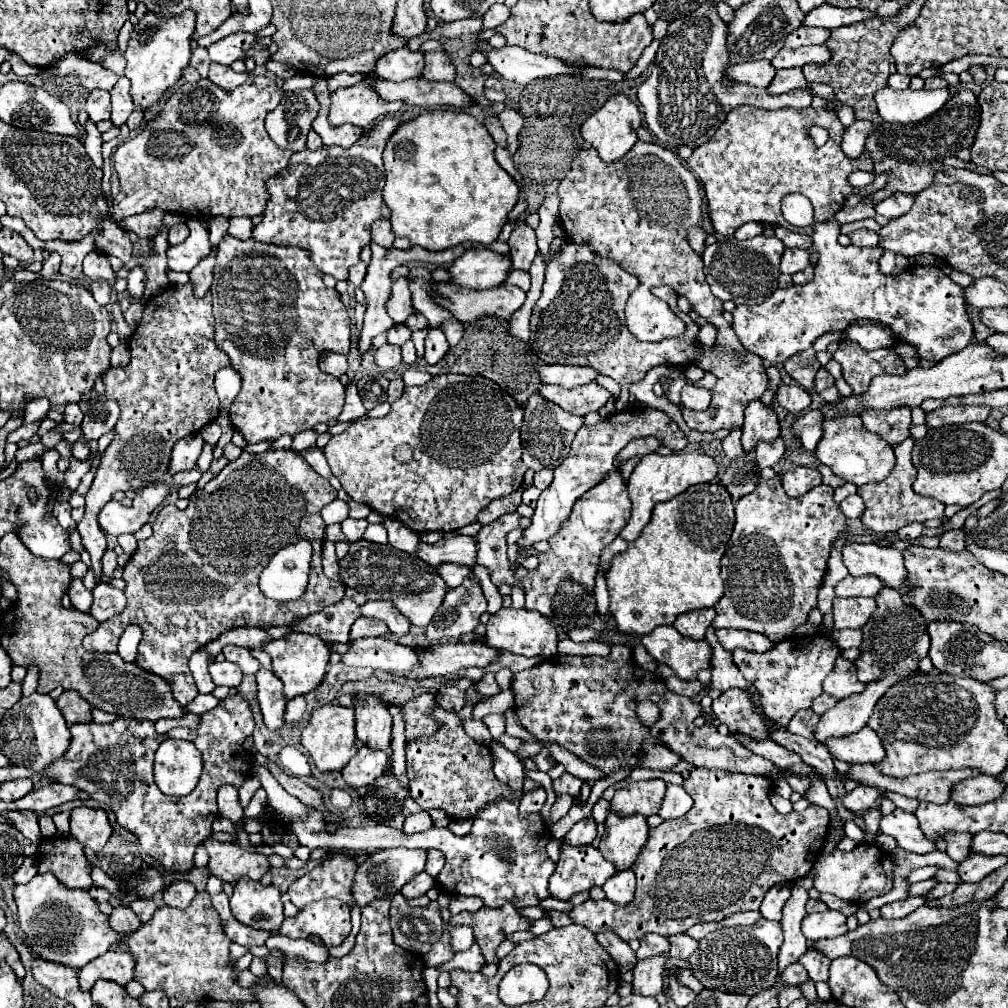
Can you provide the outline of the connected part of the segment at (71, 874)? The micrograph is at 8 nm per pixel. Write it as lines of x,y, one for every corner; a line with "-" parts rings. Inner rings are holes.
47,837
39,845
39,873
51,871
67,889
83,889
89,891
93,887
91,881
91,871
89,871
89,861
83,853
83,847
75,841
75,837

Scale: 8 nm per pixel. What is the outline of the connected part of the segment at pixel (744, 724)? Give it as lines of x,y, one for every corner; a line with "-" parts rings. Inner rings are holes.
729,689
713,701
711,709
729,731
741,731
755,739
771,739
773,723
755,707
749,691

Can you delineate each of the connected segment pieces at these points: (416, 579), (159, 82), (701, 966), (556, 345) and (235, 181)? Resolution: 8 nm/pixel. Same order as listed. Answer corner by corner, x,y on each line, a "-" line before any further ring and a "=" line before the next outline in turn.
365,539
351,543
347,555
339,559
339,577
345,587
353,587
357,593
367,595
367,599
391,601
411,621
411,625
419,627
429,625
435,609
443,601
443,593
447,591
445,581
419,557
411,557
391,545
375,545
=
187,9
183,15
169,19
161,19
159,15
147,11
137,21
125,51
127,59
125,77
131,81
131,97
137,107
141,109
151,107
153,103
159,101
165,89
173,87
179,81
181,69
189,65
193,31
195,31
195,13
191,9
=
759,921
747,927
727,927
709,933
699,941
699,953
689,959
693,975
709,989
729,989
733,993
757,995
763,989
775,985
777,973
777,953
783,943
783,929
777,921
=
565,241
545,269
543,293
533,307
529,339
533,353
551,365
593,367
597,373
609,375
619,385
637,383
659,365
679,369
695,365
701,349
701,343
697,341
699,325
687,313
681,317
687,323
687,331
679,339
663,339
661,343
633,339
625,323
625,303
637,287
639,279
627,273
617,261
591,253
587,243
=
249,73
249,79
235,91
225,91
203,77
195,85
179,85
167,99
163,111
157,113
139,135
121,143
113,153
121,193
111,201
111,221
119,223
123,217
155,207
167,213
199,217
203,221
217,215
227,219
261,215
267,203
265,181
285,169
291,157
291,151
279,149
263,127
267,113
279,105
281,97
283,89
277,87
273,79
255,73

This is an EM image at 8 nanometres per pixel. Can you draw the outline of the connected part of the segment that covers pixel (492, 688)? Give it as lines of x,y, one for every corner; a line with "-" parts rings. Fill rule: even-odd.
485,673
485,675
481,677
481,681
477,683
477,691
479,691
481,695
497,695
497,693
501,693
501,687
497,685
493,673

